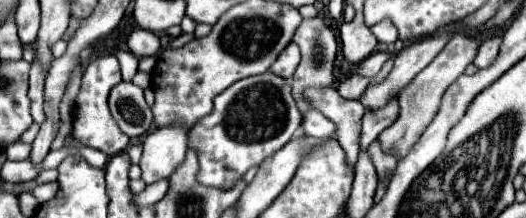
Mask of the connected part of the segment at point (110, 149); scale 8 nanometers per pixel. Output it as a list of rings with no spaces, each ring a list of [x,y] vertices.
[[[104,54],[104,56],[96,56],[94,60],[90,60],[90,64],[84,70],[84,78],[82,78],[82,88],[76,96],[76,104],[74,104],[74,130],[72,134],[86,146],[96,148],[108,156],[116,156],[120,152],[124,152],[130,144],[130,138],[118,128],[118,124],[114,122],[110,110],[108,110],[108,94],[110,90],[120,84],[120,64],[118,58],[114,54]]]

